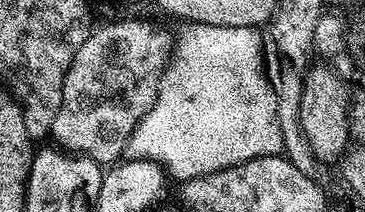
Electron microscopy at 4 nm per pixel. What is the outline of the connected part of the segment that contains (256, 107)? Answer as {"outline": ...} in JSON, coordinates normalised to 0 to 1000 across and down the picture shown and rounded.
{"outline":[[[521,104],[499,123],[490,175],[477,175],[463,297],[436,382],[430,481],[370,599],[348,675],[345,731],[362,755],[414,759],[444,783],[490,858],[542,849],[674,755],[767,731],[775,656],[759,575],[759,443],[745,363],[732,363],[721,325],[723,156],[707,127],[608,132]]]}

